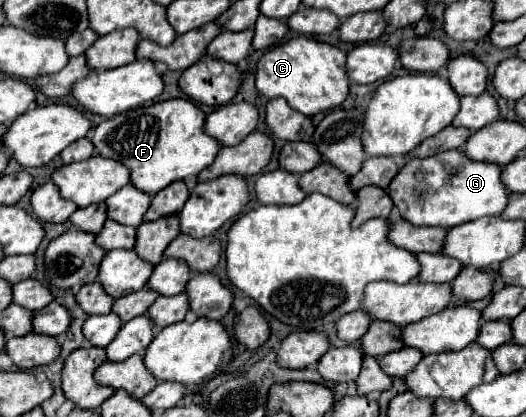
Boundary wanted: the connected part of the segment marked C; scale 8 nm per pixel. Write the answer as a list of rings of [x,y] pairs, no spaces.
[[[295,36],[285,44],[279,44],[271,50],[267,50],[259,64],[255,74],[257,90],[265,98],[277,98],[283,96],[291,108],[305,116],[315,116],[325,110],[333,110],[341,106],[341,102],[349,94],[349,80],[347,80],[347,66],[345,66],[347,54],[331,46],[327,42],[317,42],[307,36]]]

